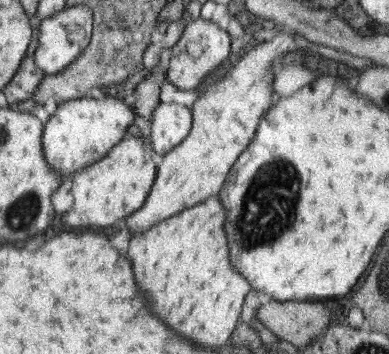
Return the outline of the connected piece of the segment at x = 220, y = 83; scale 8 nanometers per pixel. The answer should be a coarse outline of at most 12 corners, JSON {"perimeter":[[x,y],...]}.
{"perimeter":[[290,33],[260,38],[190,110],[131,234],[219,196]]}

